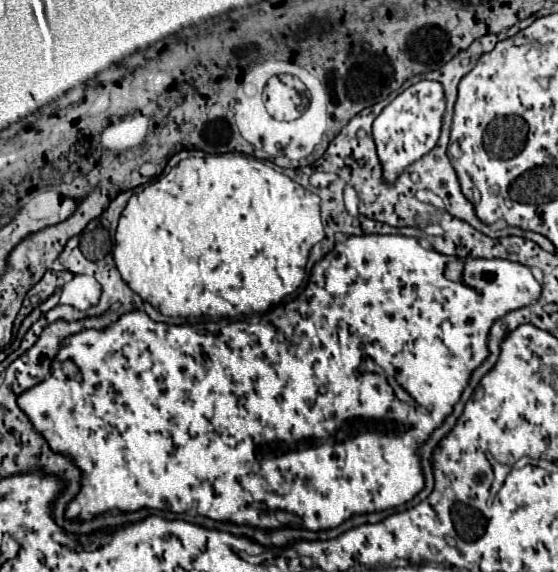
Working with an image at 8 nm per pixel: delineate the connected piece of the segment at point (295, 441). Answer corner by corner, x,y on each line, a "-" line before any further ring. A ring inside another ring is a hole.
349,236
347,244
335,244
335,248
313,266
307,288
289,304
267,312
261,322
253,326
253,332
247,322
165,324
151,320
143,310
133,310
123,314
105,330
91,328
71,334
69,344
60,348
51,363
51,378
45,378
17,398
21,410
29,416
33,428
49,442
49,446
53,446
57,454
69,454
69,458
73,458
73,462
85,470
81,494
77,494
77,498
73,498
73,502
67,506
65,518
81,518
83,522
113,510
135,512
141,508
183,514
195,506
201,516
217,522
247,524
263,530
277,530
281,525
299,528
303,522
303,528
321,532
337,528
355,514
383,512
413,500
425,488
425,476
417,448
425,444
453,412
453,406
467,388
473,370
477,370
477,366
481,366
481,362
485,362
489,356
487,338
493,322
501,320
511,310
529,306
541,294
541,284
535,280
531,270
519,262
501,258
465,258
461,278
449,280
445,276
445,268
453,260
455,256
445,256
433,248
423,248
417,238
409,236
-
65,361
75,364
73,376
63,372
62,363

